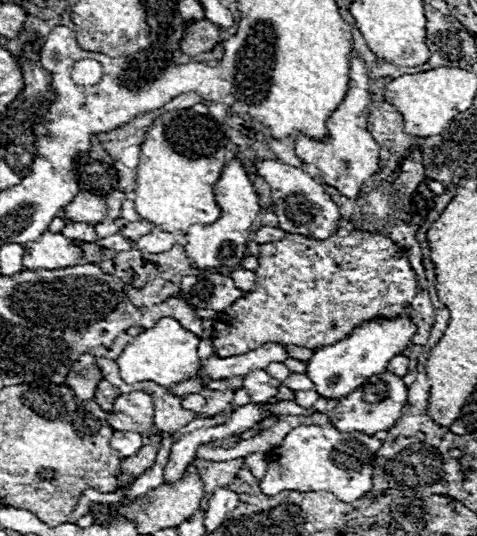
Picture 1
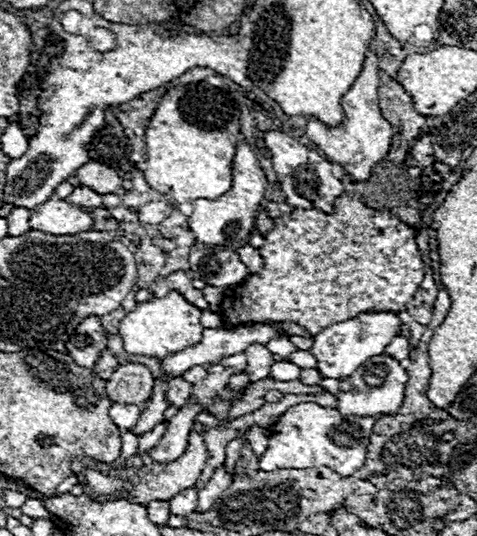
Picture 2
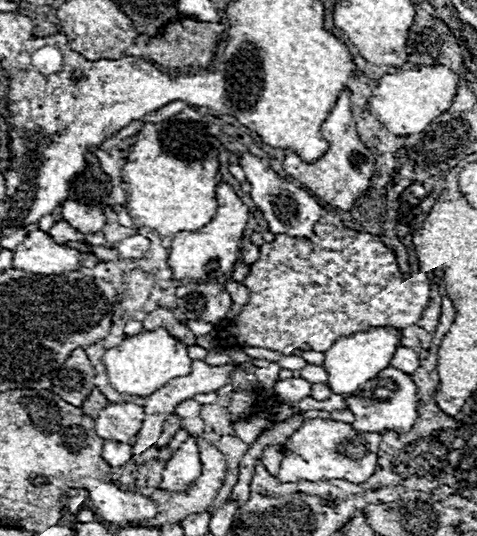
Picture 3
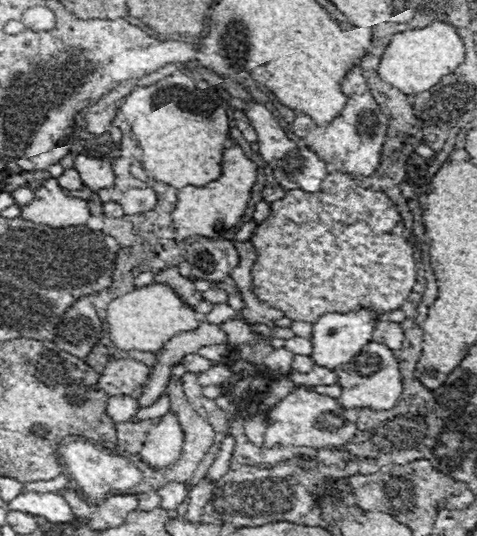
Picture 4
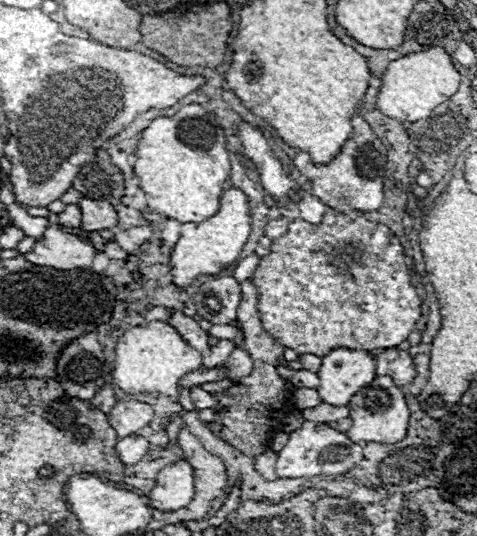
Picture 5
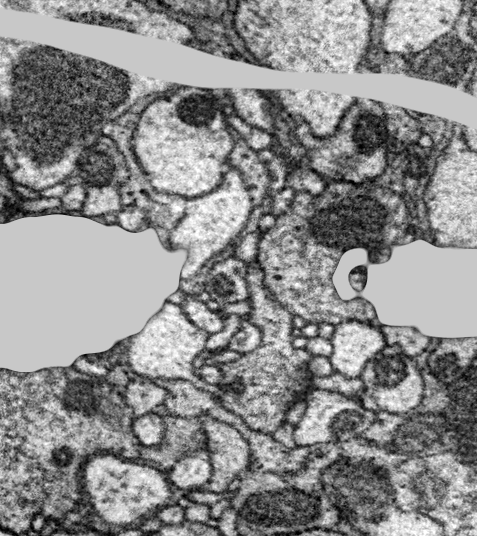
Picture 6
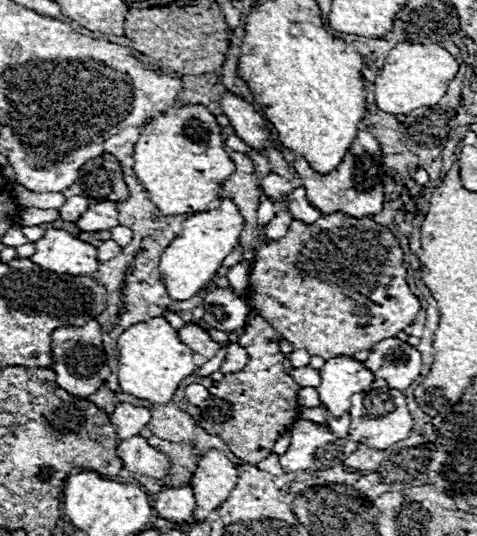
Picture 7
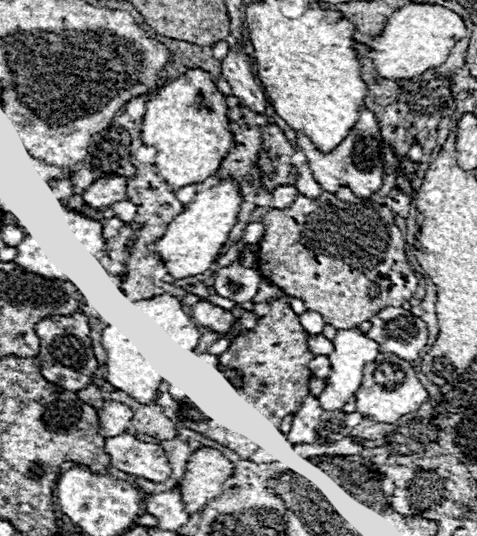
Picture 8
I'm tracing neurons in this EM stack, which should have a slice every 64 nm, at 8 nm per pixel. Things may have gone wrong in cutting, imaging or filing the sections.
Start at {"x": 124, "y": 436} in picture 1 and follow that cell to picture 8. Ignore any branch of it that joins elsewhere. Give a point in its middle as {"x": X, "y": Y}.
{"x": 128, "y": 454}

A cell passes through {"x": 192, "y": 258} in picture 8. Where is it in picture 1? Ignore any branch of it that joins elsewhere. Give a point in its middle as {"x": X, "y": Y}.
{"x": 223, "y": 245}

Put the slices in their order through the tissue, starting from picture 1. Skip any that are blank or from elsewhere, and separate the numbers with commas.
1, 2, 3, 4, 5, 6, 7, 8

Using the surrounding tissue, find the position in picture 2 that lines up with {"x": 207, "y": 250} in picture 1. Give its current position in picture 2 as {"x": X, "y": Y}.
{"x": 214, "y": 224}

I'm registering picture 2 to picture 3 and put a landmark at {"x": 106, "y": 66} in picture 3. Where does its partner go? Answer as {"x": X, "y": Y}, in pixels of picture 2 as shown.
{"x": 131, "y": 29}

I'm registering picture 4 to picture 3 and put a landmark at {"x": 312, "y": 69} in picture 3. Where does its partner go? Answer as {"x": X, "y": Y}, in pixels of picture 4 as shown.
{"x": 303, "y": 36}

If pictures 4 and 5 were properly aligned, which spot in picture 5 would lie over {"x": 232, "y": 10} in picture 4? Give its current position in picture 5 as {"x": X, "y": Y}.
{"x": 250, "y": 38}

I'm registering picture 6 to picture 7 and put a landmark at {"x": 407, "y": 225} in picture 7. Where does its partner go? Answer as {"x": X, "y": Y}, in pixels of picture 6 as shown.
{"x": 412, "y": 186}

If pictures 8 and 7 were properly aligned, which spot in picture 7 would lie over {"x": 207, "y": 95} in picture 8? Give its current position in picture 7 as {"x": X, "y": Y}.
{"x": 201, "y": 123}

